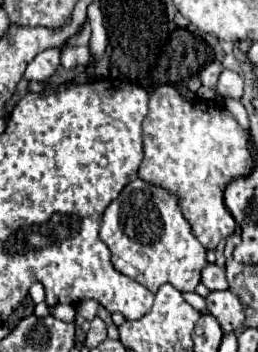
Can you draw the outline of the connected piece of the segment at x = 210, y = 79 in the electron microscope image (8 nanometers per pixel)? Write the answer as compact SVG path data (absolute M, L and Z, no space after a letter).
M208 63L202 71L200 71L200 79L202 79L202 85L206 85L206 87L210 87L210 89L214 89L216 91L217 83L218 83L218 75L222 73L222 63Z

